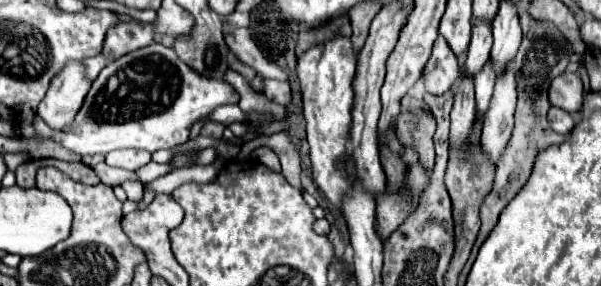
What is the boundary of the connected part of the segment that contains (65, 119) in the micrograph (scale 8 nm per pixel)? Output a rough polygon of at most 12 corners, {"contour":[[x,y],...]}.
{"contour":[[83,61],[51,79],[37,115],[55,131],[71,125],[91,79]]}

